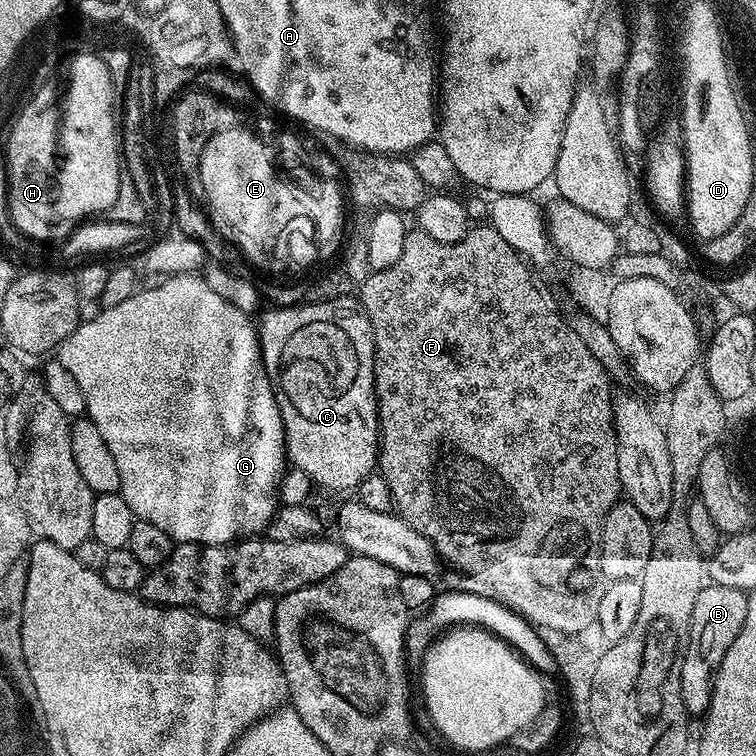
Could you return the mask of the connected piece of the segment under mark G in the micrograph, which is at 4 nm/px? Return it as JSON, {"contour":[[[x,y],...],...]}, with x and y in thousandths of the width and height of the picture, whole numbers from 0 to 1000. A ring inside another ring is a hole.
{"contour":[[[224,364],[213,369],[202,381],[187,380],[167,399],[156,399],[156,405],[138,407],[130,421],[114,426],[107,423],[77,462],[77,474],[93,495],[98,495],[103,511],[108,511],[108,521],[114,526],[111,538],[115,554],[130,563],[140,590],[146,590],[146,601],[151,601],[151,612],[156,615],[160,656],[167,659],[167,669],[172,669],[181,688],[204,690],[213,701],[225,706],[229,717],[239,720],[304,720],[319,712],[333,712],[348,705],[354,692],[365,680],[368,671],[368,647],[372,644],[378,623],[381,593],[376,587],[376,565],[373,548],[365,530],[362,504],[349,487],[349,467],[344,463],[344,442],[335,419],[329,414],[315,410],[315,405],[304,405],[299,394],[272,378],[269,364]]]}

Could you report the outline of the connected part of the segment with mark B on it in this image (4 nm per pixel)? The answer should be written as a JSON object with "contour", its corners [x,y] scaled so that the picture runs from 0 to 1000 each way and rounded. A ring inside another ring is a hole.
{"contour":[[[940,770],[933,771],[931,779],[918,795],[910,866],[905,869],[902,881],[902,929],[917,948],[930,948],[937,940],[947,889],[955,881],[955,870],[960,870],[960,860],[971,854],[971,844],[976,844],[981,823],[987,823],[988,800],[989,783],[985,779],[950,775]]]}

